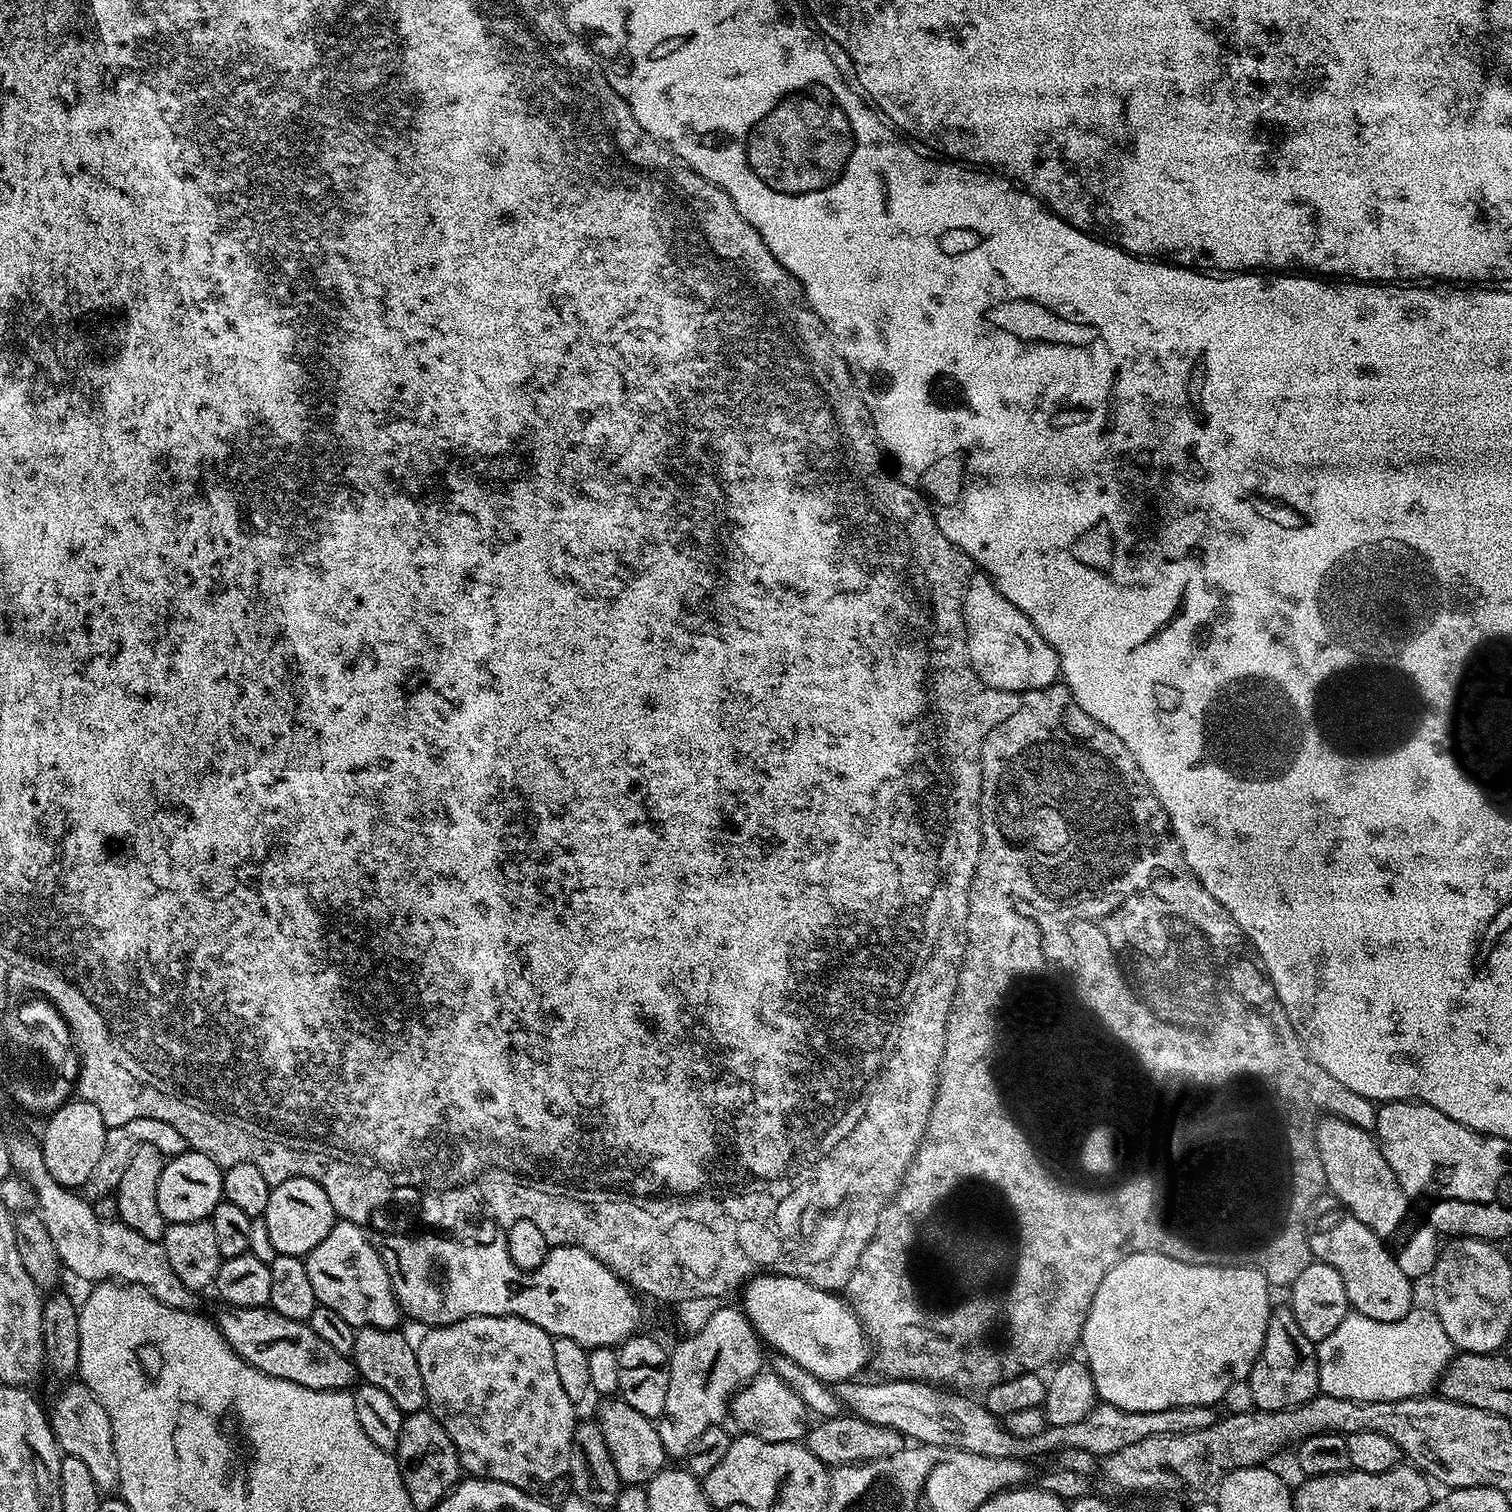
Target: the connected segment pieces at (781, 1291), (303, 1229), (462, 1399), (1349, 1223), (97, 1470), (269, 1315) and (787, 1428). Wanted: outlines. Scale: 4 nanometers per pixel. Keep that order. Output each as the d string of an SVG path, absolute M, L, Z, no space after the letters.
M757 1274L751 1277L743 1285L743 1292L744 1313L756 1329L756 1333L760 1335L761 1341L769 1349L773 1348L773 1353L790 1358L798 1366L802 1366L802 1370L810 1370L814 1378L823 1380L829 1386L842 1384L861 1375L864 1363L870 1360L870 1340L865 1333L864 1325L860 1323L860 1319L843 1295L814 1286L809 1280L775 1274Z
M289 1176L281 1184L272 1185L270 1202L266 1202L263 1220L266 1231L270 1234L270 1243L277 1256L305 1257L322 1238L330 1234L330 1230L338 1219L334 1206L330 1206L330 1198L326 1198L326 1190L318 1186L310 1178Z
M471 1316L453 1324L429 1327L425 1332L428 1333L421 1338L420 1344L418 1340L415 1349L418 1370L422 1370L422 1386L428 1399L426 1408L432 1413L433 1418L444 1427L446 1434L450 1434L454 1446L458 1450L461 1469L472 1478L502 1482L525 1490L544 1488L547 1484L554 1483L555 1480L563 1481L567 1477L570 1466L570 1450L578 1423L578 1417L576 1417L578 1408L577 1405L570 1402L570 1398L566 1398L566 1390L562 1390L562 1381L558 1378L558 1373L554 1371L553 1337L549 1336L546 1330L517 1316Z
M1347 1214L1341 1215L1341 1220L1336 1220L1333 1224L1328 1224L1325 1228L1316 1228L1307 1233L1306 1239L1313 1257L1319 1263L1334 1266L1342 1278L1342 1286L1346 1286L1346 1298L1349 1305L1355 1311L1361 1312L1366 1318L1374 1318L1378 1322L1398 1322L1406 1318L1406 1314L1412 1311L1414 1301L1412 1301L1413 1281L1402 1274L1402 1266L1398 1266L1393 1249L1385 1241L1380 1239L1370 1226L1358 1222L1358 1218Z
M68 1382L53 1402L50 1412L52 1433L56 1436L56 1444L64 1456L73 1456L86 1462L94 1482L101 1493L108 1492L120 1483L118 1478L118 1458L114 1454L114 1430L110 1426L110 1414L98 1402L98 1398L82 1382Z
M224 1306L221 1309L221 1312L214 1316L214 1323L226 1338L228 1345L250 1366L259 1368L266 1375L289 1380L310 1390L331 1392L351 1389L357 1383L358 1373L351 1359L338 1354L334 1346L327 1344L323 1338L318 1338L318 1334L314 1334L314 1330L307 1322L282 1318L282 1314L278 1314L270 1306Z
M771 1370L753 1378L731 1397L730 1416L736 1419L741 1433L770 1442L803 1441L810 1427L810 1413L802 1398L798 1398L791 1386L779 1380Z

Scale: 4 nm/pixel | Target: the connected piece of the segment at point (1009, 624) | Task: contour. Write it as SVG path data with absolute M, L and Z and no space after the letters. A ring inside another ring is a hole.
M973 575L964 590L963 635L972 669L990 686L1021 694L1057 683L1060 660L1056 651L1034 630L1030 618L1006 602L1004 595L983 575Z

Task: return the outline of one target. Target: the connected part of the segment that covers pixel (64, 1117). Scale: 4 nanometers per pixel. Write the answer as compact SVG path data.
M79 1098L69 1099L67 1104L57 1108L47 1117L48 1125L44 1128L44 1136L40 1140L40 1149L46 1162L46 1170L58 1182L69 1190L83 1189L90 1178L94 1166L98 1166L98 1158L102 1158L102 1150L106 1146L108 1129L104 1125L102 1114L98 1114L98 1106Z

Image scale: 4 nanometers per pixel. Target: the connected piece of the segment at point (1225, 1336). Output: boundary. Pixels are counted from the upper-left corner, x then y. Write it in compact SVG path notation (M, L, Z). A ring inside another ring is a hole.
M1128 1252L1121 1255L1120 1259L1116 1261L1116 1265L1112 1267L1110 1273L1110 1284L1112 1280L1112 1304L1100 1304L1101 1302L1093 1302L1090 1306L1090 1310L1086 1314L1086 1322L1082 1326L1080 1331L1080 1338L1078 1341L1079 1347L1084 1347L1084 1356L1082 1355L1083 1363L1087 1364L1090 1374L1092 1375L1092 1381L1096 1387L1097 1397L1103 1403L1113 1404L1116 1407L1120 1407L1124 1411L1132 1412L1146 1412L1146 1411L1164 1411L1170 1407L1202 1407L1204 1405L1216 1406L1220 1399L1231 1390L1232 1384L1247 1381L1249 1372L1252 1371L1254 1362L1260 1357L1260 1351L1262 1350L1262 1342L1266 1338L1266 1326L1268 1325L1268 1318L1272 1315L1274 1307L1273 1301L1268 1301L1268 1291L1270 1291L1270 1285L1266 1277L1261 1274L1257 1268L1251 1266L1217 1266L1214 1264L1187 1264L1186 1262L1178 1262L1174 1258L1170 1258L1166 1254L1158 1254L1157 1252Z

